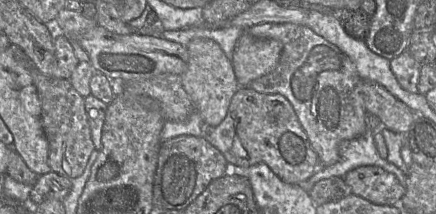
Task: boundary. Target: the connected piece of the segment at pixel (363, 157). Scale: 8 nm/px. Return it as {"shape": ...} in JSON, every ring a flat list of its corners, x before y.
{"shape":[[368,127,366,132,358,138,346,140,339,145,339,160,330,166,322,166,319,160,317,172,303,185,310,194,312,187,320,180,331,177,343,177,350,170,361,166,378,166,392,173,406,188,406,172,380,157,374,142,374,131]]}

